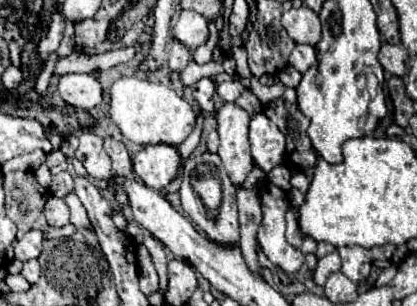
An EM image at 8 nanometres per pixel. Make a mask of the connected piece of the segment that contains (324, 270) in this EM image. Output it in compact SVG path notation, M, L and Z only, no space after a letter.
M335 250L335 252L319 258L317 268L315 268L315 272L313 272L313 282L315 282L317 286L323 286L325 280L327 280L327 276L329 276L331 272L337 272L337 270L341 270L341 258L339 258L339 252Z

